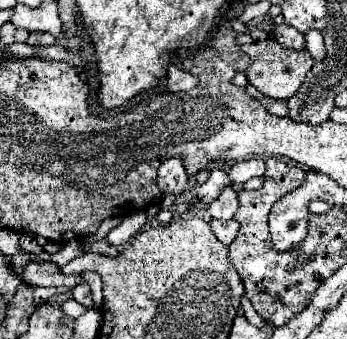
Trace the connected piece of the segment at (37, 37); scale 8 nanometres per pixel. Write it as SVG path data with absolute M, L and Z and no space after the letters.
M34 31L34 33L30 33L28 43L30 43L30 45L38 45L38 47L42 47L42 45L54 45L54 43L56 43L56 39L54 39L52 35L48 35L48 33Z

